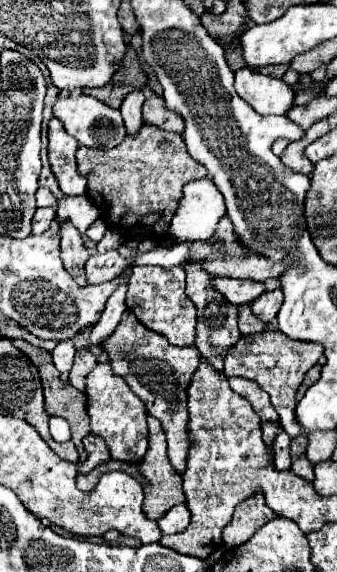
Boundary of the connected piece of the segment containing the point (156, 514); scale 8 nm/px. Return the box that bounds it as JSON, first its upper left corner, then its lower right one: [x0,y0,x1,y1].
[140,416,186,520]

